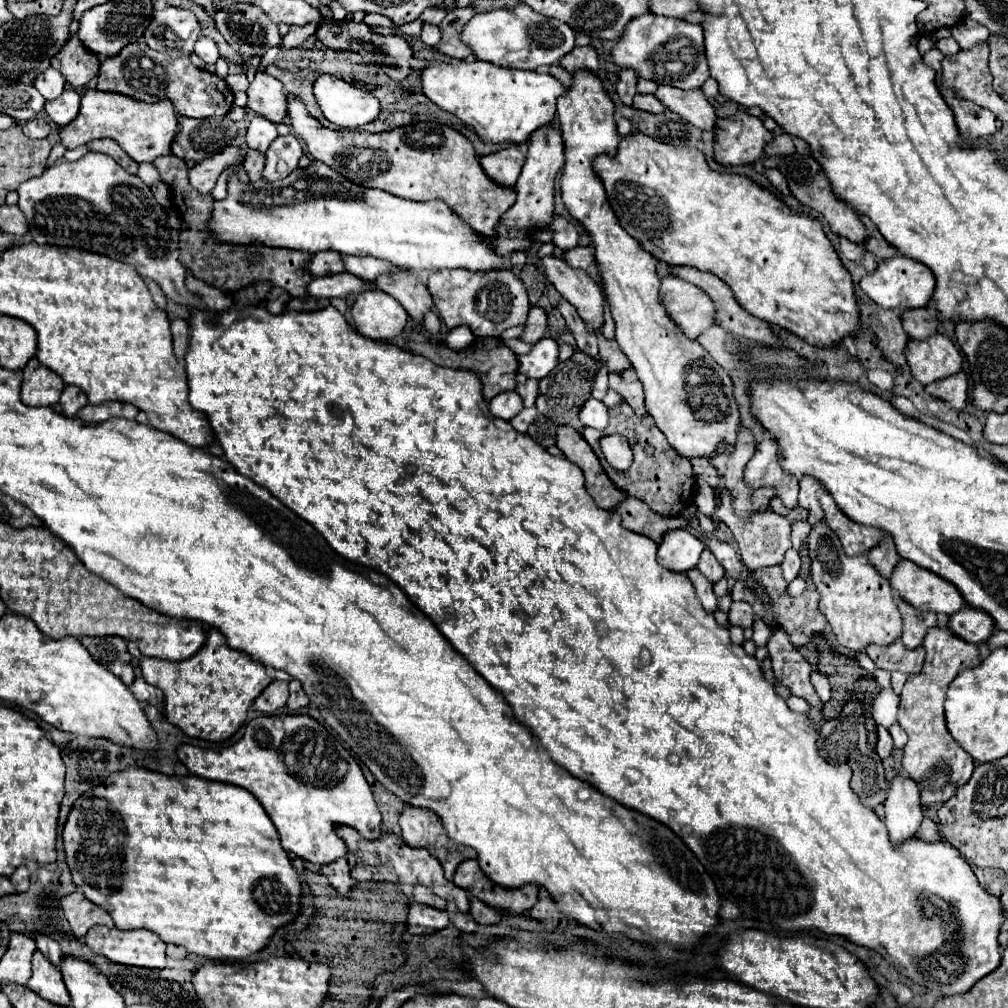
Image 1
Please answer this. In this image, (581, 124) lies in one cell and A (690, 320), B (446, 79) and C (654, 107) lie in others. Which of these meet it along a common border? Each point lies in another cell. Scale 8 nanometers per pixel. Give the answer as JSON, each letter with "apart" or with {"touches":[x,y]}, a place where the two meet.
{"A":{"touches":[669,317]},"B":{"touches":[556,105]},"C":"apart"}

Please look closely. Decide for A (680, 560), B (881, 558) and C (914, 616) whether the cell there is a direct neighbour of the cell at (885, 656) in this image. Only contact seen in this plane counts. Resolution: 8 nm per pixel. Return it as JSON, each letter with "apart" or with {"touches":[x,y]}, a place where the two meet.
{"A":"apart","B":"apart","C":{"touches":[909,648]}}

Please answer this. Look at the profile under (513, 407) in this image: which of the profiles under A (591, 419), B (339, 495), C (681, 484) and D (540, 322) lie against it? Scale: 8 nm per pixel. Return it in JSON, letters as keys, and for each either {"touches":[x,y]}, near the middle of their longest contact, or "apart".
{"A":"apart","B":{"touches":[493,415]},"C":"apart","D":"apart"}

